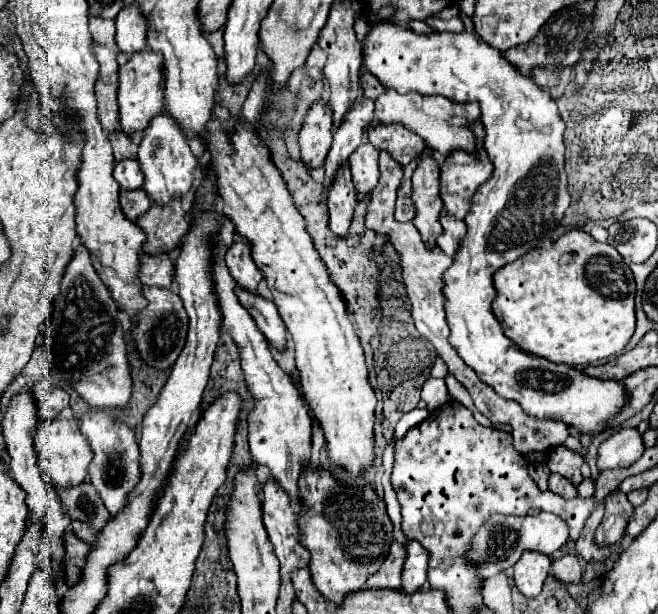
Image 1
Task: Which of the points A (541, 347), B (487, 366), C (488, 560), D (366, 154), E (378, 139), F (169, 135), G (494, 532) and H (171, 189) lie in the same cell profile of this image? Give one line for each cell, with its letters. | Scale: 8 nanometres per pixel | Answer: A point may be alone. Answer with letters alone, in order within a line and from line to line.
A
B
C G
D
E
F H

